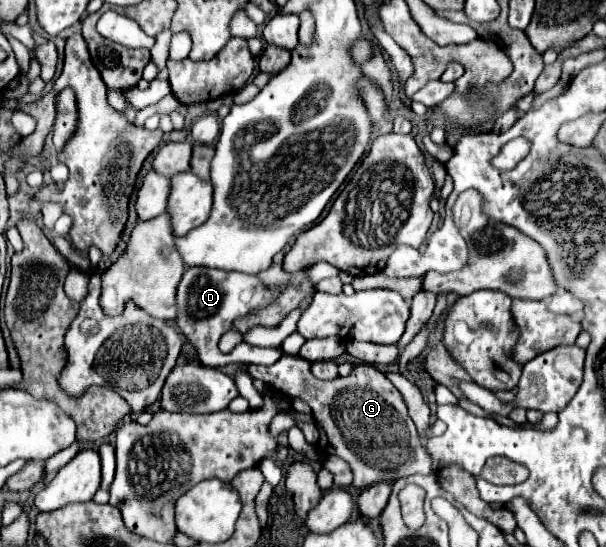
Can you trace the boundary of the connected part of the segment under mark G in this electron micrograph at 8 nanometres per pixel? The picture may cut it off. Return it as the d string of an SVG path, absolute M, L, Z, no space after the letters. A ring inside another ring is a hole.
M282 355L274 365L248 365L246 371L254 379L266 381L274 391L284 393L290 399L302 399L310 405L314 423L320 431L318 447L326 441L326 453L336 453L350 465L354 473L352 485L356 489L370 487L372 483L396 479L408 475L430 475L432 457L424 449L400 391L390 379L372 365L358 363L346 377L332 381L316 379L308 367L308 361L294 355Z

